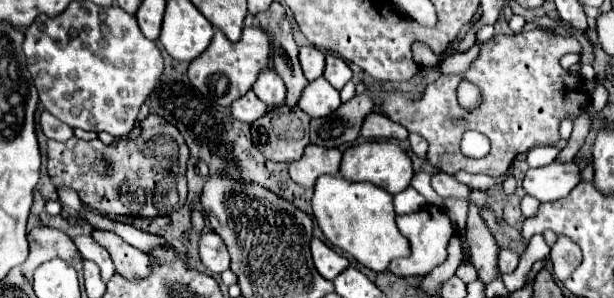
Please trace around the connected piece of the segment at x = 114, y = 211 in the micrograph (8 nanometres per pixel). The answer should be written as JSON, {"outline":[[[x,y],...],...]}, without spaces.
{"outline":[[[150,113],[140,123],[142,133],[136,139],[124,139],[114,149],[104,145],[100,139],[82,141],[82,139],[68,139],[64,143],[48,141],[48,175],[54,185],[68,185],[78,195],[80,201],[90,207],[92,211],[100,211],[102,215],[132,215],[132,217],[158,217],[170,215],[178,211],[186,203],[186,163],[188,163],[188,147],[180,135],[180,131],[162,119],[160,115]]]}

